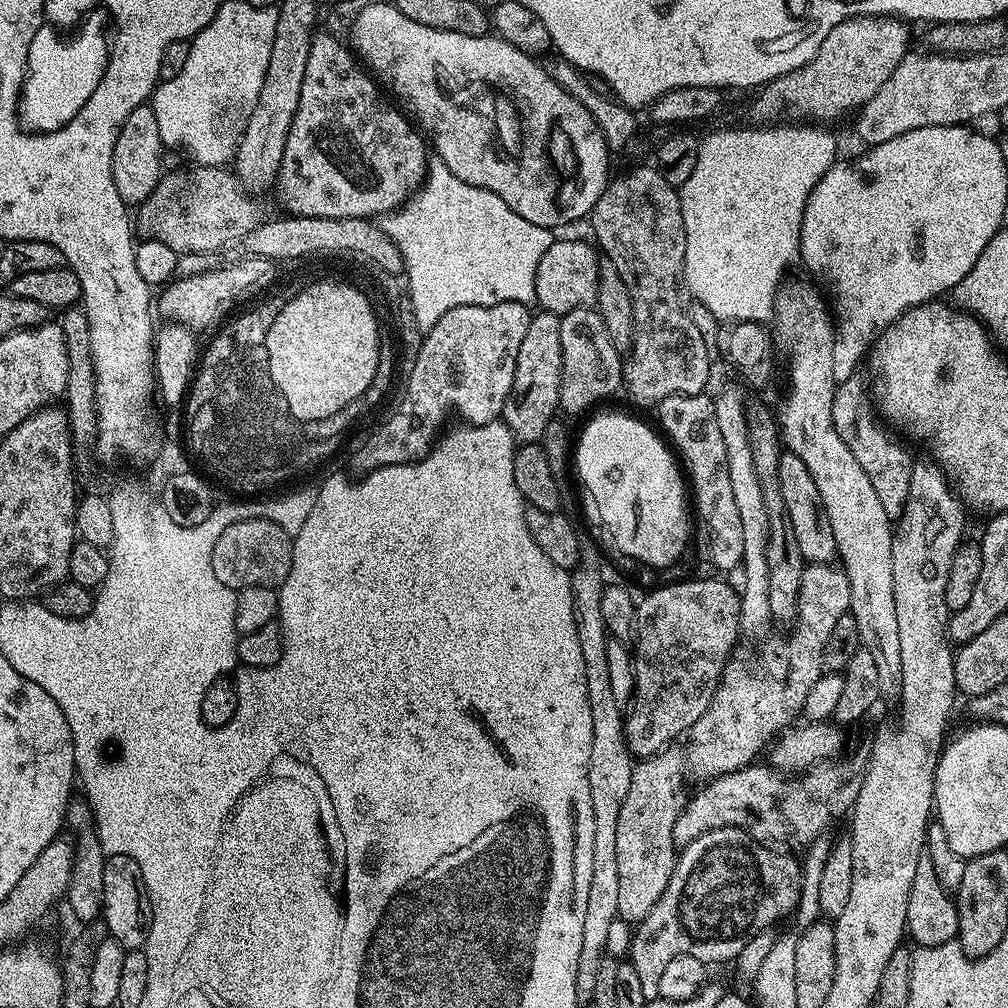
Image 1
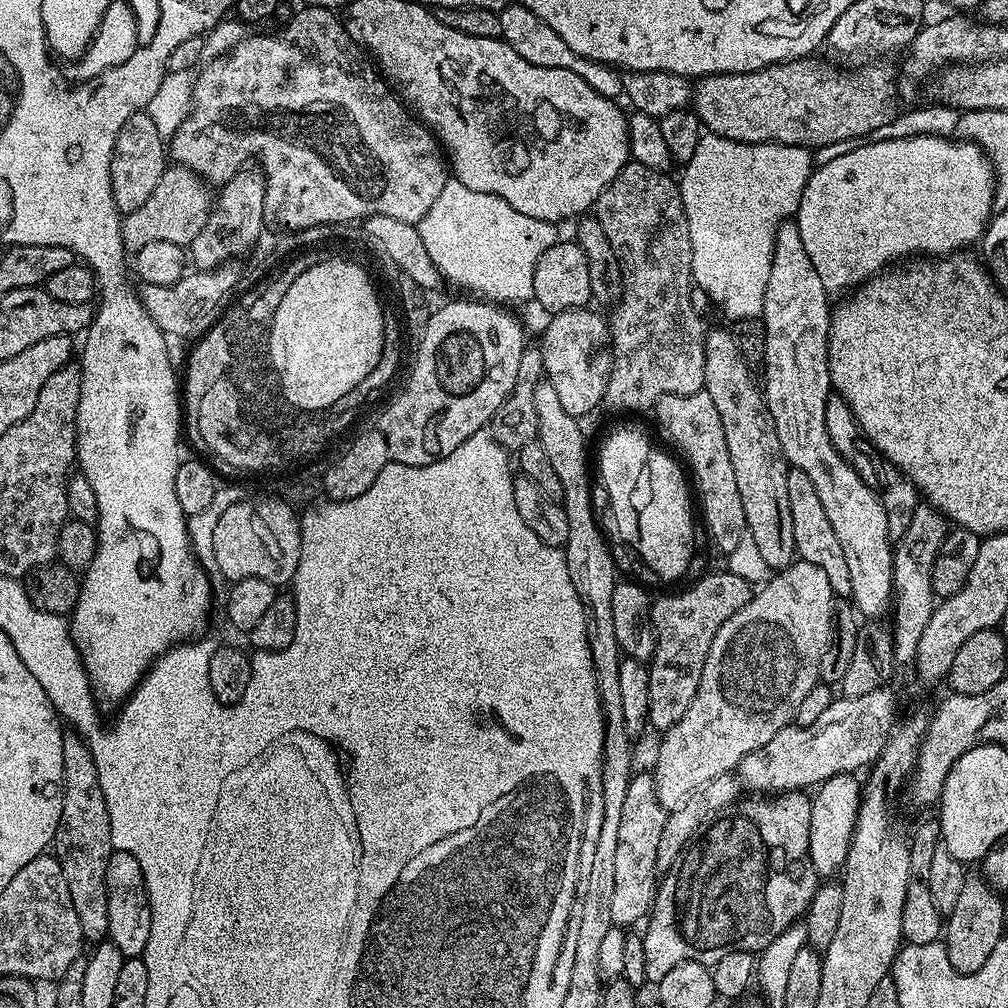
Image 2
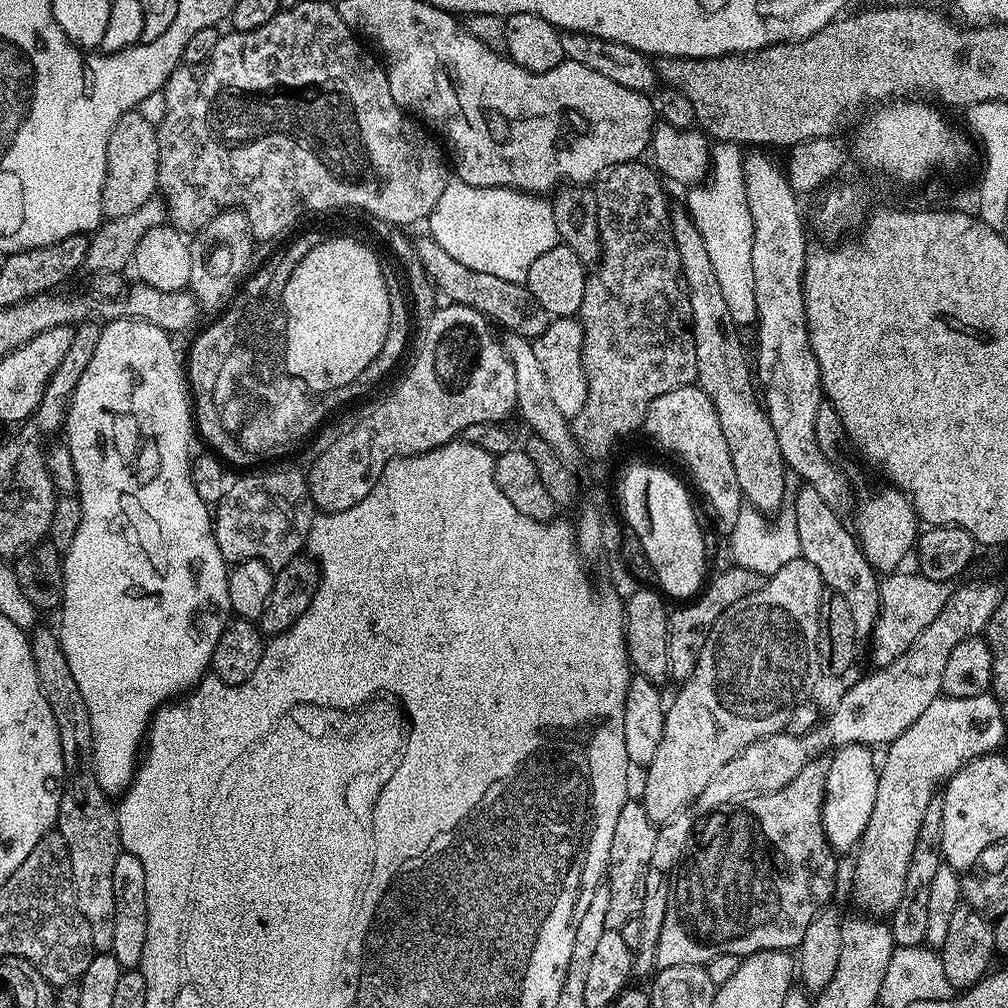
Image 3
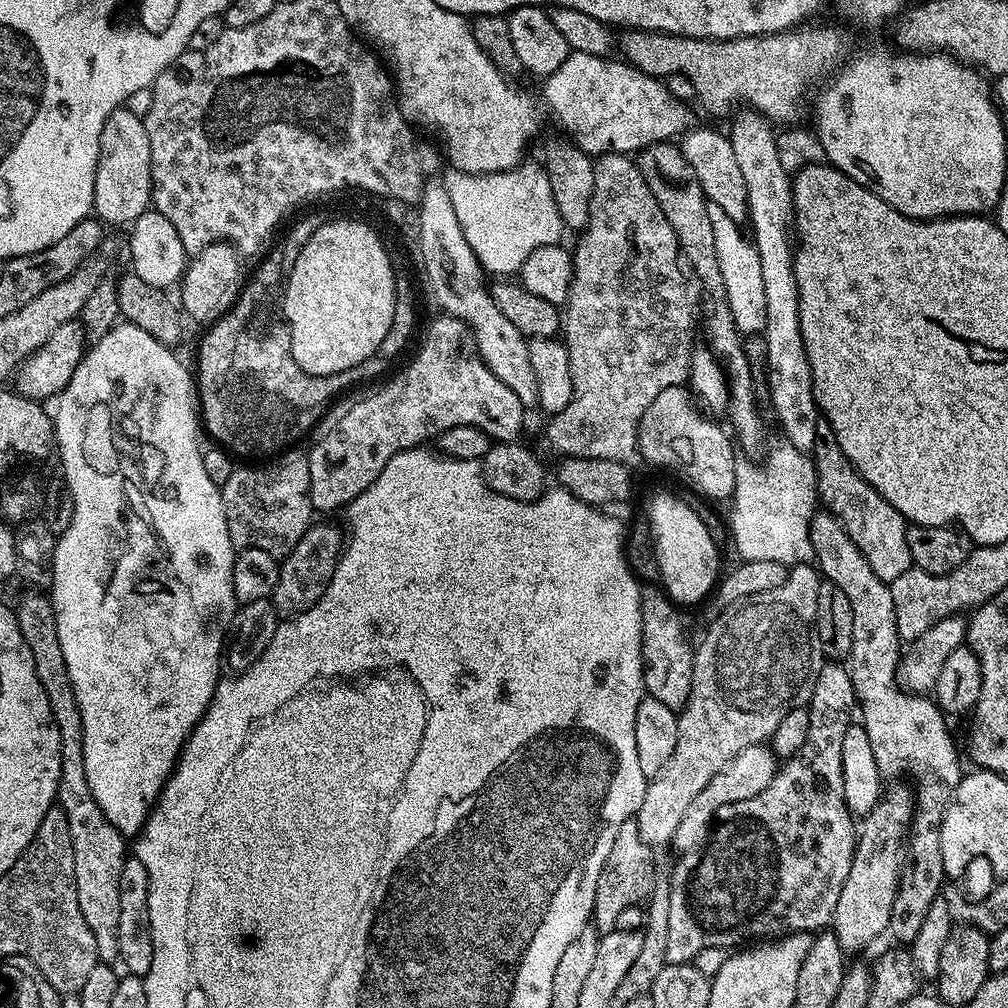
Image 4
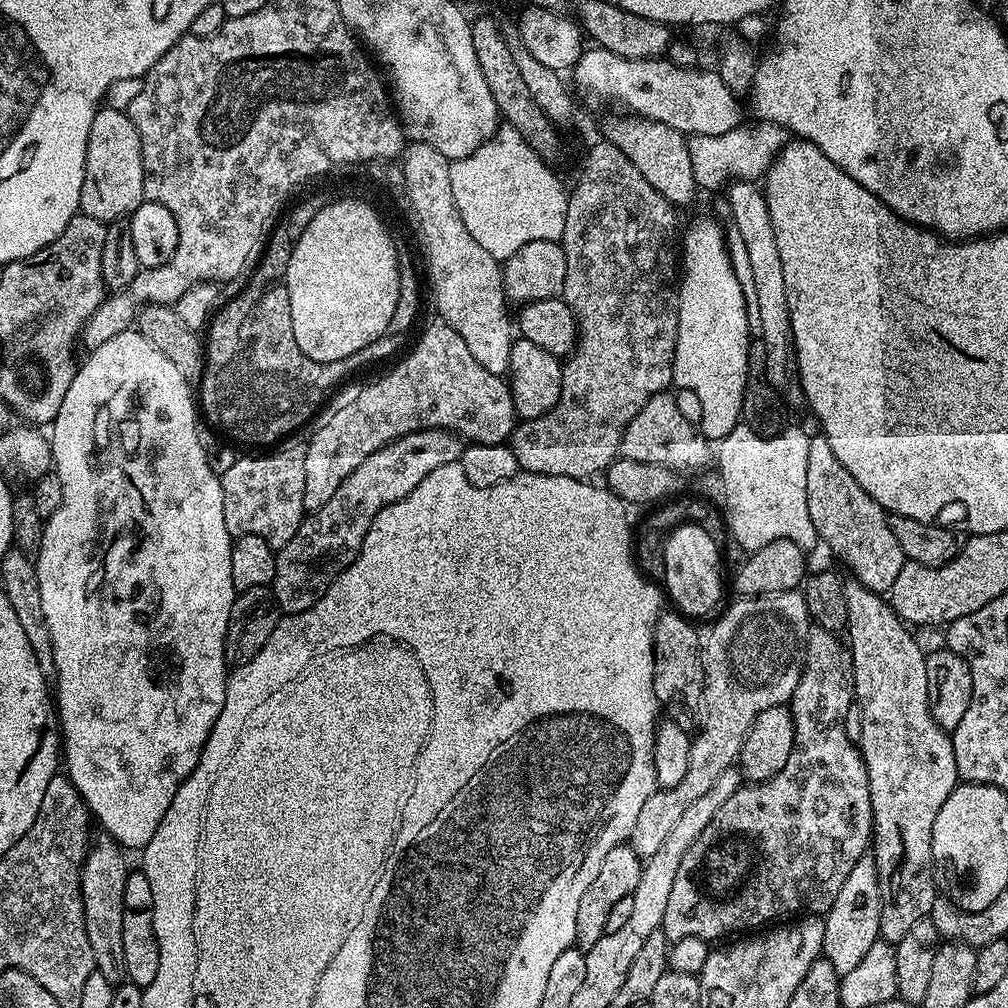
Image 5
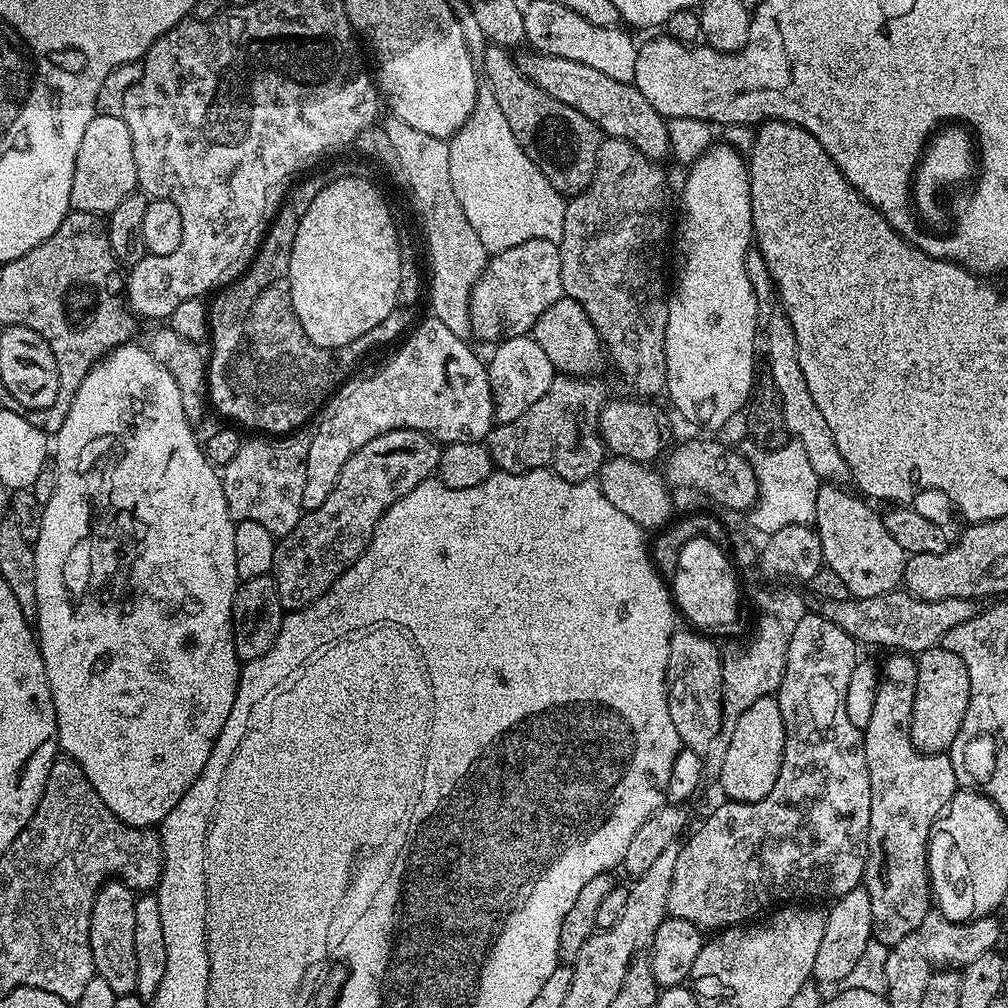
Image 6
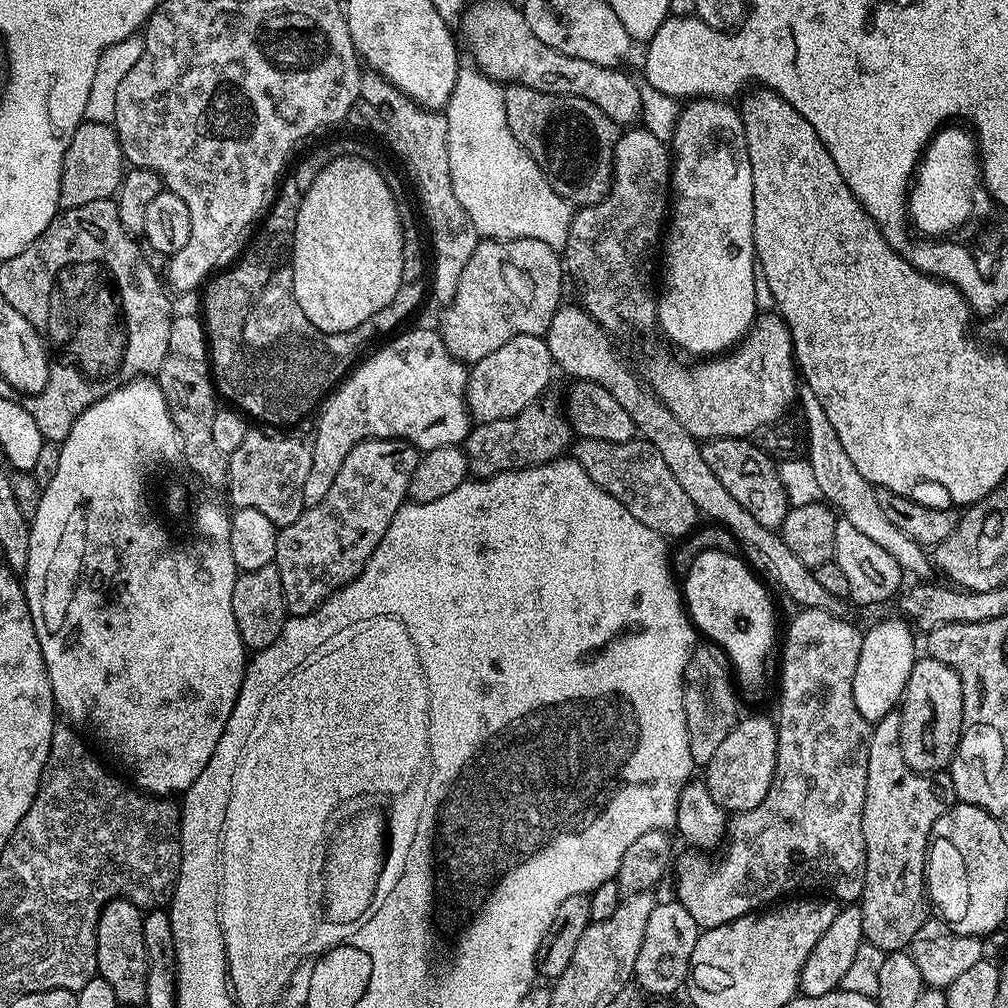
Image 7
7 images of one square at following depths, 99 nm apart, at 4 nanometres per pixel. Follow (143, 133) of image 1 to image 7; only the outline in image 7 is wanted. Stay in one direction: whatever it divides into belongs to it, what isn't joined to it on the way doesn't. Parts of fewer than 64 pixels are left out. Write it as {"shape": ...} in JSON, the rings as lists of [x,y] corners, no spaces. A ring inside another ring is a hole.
{"shape":[[[84,120],[74,130],[74,138],[70,138],[70,146],[62,162],[61,209],[86,206],[86,202],[113,199],[120,189],[120,180],[123,179],[125,171],[124,151],[115,127],[102,122]]]}

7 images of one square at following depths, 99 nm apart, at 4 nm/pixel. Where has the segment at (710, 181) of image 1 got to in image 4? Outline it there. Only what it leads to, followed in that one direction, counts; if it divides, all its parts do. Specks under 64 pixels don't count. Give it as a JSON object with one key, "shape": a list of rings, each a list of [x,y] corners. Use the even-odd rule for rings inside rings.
{"shape":[[[713,204],[708,205],[708,213],[710,214],[710,226],[714,226],[714,250],[718,254],[718,266],[722,266],[722,282],[726,286],[726,298],[730,302],[730,314],[734,314],[734,326],[743,335],[754,334],[755,332],[763,333],[764,327],[766,326],[766,290],[763,289],[762,283],[762,262],[758,262],[758,254],[756,253],[755,247],[747,235],[744,236],[740,233],[741,229],[732,221],[725,212],[722,211],[718,206]]]}

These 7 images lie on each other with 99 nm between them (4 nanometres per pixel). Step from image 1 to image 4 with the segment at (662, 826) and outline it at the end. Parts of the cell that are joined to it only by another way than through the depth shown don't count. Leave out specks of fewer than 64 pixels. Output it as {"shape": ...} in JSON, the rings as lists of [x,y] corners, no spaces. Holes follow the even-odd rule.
{"shape":[[[635,819],[622,822],[618,830],[618,838],[614,838],[614,846],[610,846],[610,854],[606,854],[606,862],[602,866],[602,874],[598,874],[598,886],[594,890],[594,904],[590,909],[590,924],[597,933],[615,932],[618,918],[626,906],[634,906],[647,901],[652,893],[652,882],[658,875],[654,850],[638,834]]]}

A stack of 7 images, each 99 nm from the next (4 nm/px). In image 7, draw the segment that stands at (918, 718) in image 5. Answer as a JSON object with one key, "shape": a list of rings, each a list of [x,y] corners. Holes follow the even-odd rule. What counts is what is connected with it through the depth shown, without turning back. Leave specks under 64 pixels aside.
{"shape":[[[892,711],[876,722],[866,762],[866,802],[862,806],[866,878],[858,906],[862,910],[865,941],[886,954],[905,951],[929,915],[926,903],[928,845],[934,822],[938,822],[946,808],[944,796],[932,780],[935,779],[931,775],[915,772],[906,758],[902,758],[899,711]]]}

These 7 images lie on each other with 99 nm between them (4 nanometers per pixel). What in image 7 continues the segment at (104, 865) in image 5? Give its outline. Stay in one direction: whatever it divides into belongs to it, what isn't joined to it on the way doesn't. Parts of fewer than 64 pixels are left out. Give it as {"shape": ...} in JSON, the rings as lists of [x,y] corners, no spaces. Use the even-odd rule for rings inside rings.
{"shape":[[[117,898],[108,901],[100,911],[96,923],[96,970],[114,989],[117,1005],[143,1005],[146,998],[146,974],[148,959],[146,946],[142,942],[144,912],[131,900]]]}

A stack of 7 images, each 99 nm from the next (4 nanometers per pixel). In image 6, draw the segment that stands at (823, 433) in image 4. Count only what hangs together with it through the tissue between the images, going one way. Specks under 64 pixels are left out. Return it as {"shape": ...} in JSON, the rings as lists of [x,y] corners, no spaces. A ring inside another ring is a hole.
{"shape":[[[836,482],[821,483],[814,527],[822,542],[826,567],[842,578],[849,597],[873,598],[901,587],[906,553],[890,538],[883,515],[876,513],[863,495],[852,492]]]}

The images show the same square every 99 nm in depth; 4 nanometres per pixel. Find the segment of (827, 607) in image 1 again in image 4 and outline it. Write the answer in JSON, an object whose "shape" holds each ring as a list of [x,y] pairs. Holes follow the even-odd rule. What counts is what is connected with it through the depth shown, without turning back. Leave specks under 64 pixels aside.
{"shape":[[[811,563],[798,564],[788,568],[788,576],[782,586],[766,590],[762,594],[744,596],[723,609],[724,612],[708,628],[704,641],[694,648],[692,658],[692,689],[690,698],[679,709],[676,721],[676,741],[670,754],[670,762],[664,769],[648,781],[648,789],[642,798],[642,806],[634,817],[638,834],[653,850],[671,845],[674,830],[686,814],[686,806],[704,789],[706,782],[738,754],[751,744],[771,741],[778,722],[786,718],[790,709],[797,707],[798,701],[809,699],[812,681],[816,679],[818,663],[812,657],[816,644],[816,607],[818,606],[818,586],[822,577]]]}

